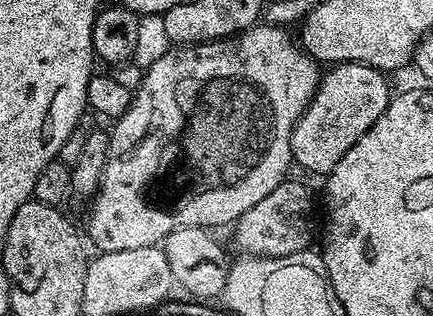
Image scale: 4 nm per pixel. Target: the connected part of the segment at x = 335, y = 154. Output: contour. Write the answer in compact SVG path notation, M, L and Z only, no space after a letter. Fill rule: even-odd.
M340 63L329 68L330 71L321 76L318 92L312 97L312 101L306 107L306 112L298 118L298 124L294 126L292 133L292 141L290 148L294 154L293 162L298 163L306 171L315 171L319 177L329 175L330 170L336 165L336 161L340 161L340 157L344 157L344 153L348 153L348 149L352 149L352 145L356 145L356 141L360 141L360 137L364 137L364 133L368 133L368 129L380 117L380 113L384 113L384 109L391 101L392 90L390 91L390 83L383 72L377 71L375 67L369 67L363 63Z

